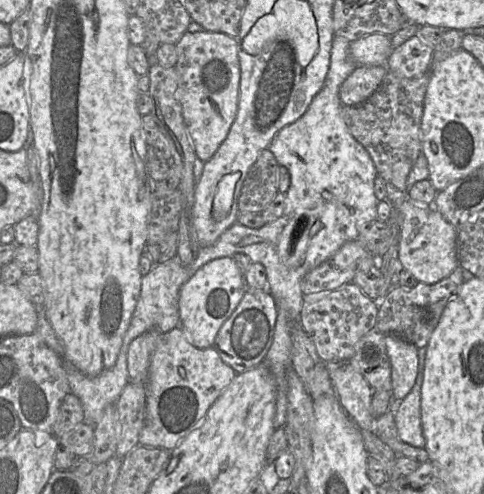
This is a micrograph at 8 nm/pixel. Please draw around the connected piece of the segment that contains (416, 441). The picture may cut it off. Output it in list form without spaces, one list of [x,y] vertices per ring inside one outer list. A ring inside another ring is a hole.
[[[427,346],[418,348],[418,373],[410,392],[402,399],[396,413],[388,410],[383,415],[375,418],[380,429],[386,433],[396,434],[406,444],[424,448],[425,438],[421,424],[421,387],[424,377],[424,367]]]

